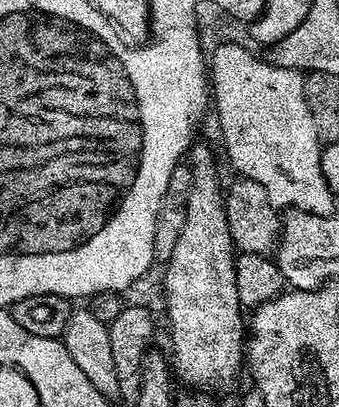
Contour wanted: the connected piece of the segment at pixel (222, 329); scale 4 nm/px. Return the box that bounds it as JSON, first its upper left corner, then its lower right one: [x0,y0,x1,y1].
[163,142,246,390]

